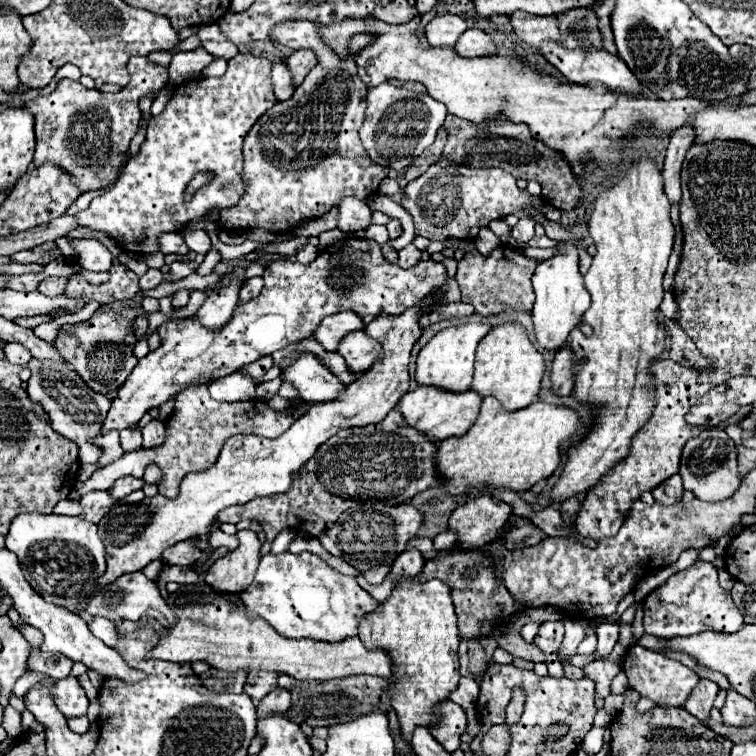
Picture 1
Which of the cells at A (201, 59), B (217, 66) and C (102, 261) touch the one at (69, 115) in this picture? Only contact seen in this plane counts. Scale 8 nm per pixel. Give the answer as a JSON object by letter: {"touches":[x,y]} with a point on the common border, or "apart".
{"A":{"touches":[168,75]},"B":"apart","C":"apart"}

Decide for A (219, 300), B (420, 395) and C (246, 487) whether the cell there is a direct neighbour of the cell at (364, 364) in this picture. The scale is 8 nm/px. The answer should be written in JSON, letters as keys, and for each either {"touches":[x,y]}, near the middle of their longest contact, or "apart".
{"A":"apart","B":"apart","C":{"touches":[382,349]}}

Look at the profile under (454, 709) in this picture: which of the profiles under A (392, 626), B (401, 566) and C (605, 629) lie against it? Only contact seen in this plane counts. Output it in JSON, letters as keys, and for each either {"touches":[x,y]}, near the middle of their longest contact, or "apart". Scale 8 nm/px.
{"A":{"touches":[436,714]},"B":"apart","C":"apart"}

